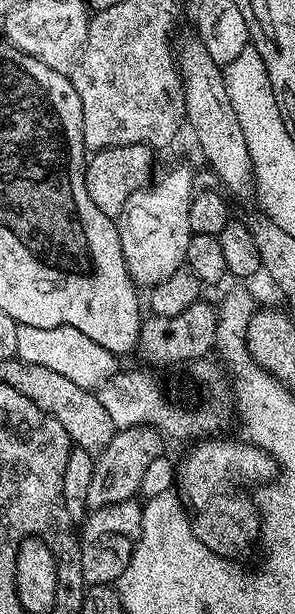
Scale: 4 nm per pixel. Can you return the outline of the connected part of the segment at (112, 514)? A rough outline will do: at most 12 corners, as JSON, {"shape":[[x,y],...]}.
{"shape":[[136,499],[95,508],[78,531],[79,578],[115,584],[142,533]]}

